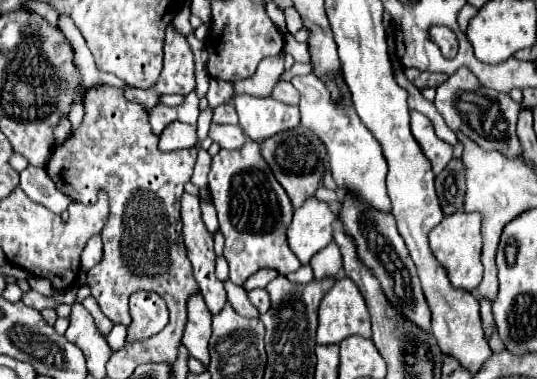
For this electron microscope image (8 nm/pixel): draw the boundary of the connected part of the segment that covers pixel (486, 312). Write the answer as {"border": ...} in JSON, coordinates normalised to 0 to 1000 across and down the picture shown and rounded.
{"border":[[[894,789],[894,836],[898,836],[905,894],[912,900],[912,889],[924,873],[924,847],[920,847],[920,831],[916,831],[916,805],[909,794],[898,794],[898,789]]]}

